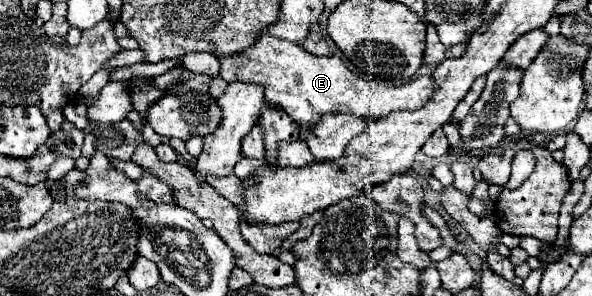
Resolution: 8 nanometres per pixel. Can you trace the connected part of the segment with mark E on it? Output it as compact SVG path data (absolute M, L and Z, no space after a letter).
M261 34L253 46L219 58L221 78L231 82L251 82L263 86L265 104L287 112L295 122L313 124L317 116L333 112L351 113L361 118L382 118L393 110L417 110L433 94L433 78L421 76L395 86L353 74L339 56L313 56L303 46L271 34Z

